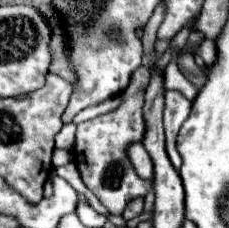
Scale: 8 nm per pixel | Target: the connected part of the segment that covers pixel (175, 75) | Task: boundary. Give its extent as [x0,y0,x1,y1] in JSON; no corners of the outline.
[164,49,198,101]

